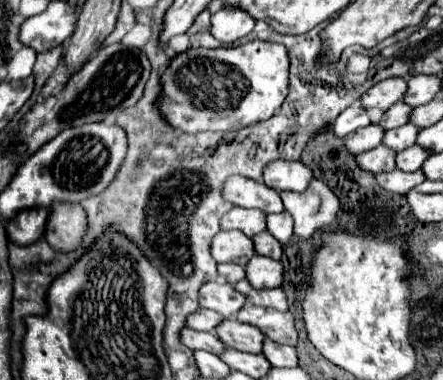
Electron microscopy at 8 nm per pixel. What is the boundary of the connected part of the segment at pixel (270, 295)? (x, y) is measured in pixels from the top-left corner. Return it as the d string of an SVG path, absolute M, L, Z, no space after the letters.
M243 279L243 281L239 281L235 285L235 289L239 293L243 293L247 297L247 301L253 303L253 305L271 307L271 309L279 309L279 311L289 311L287 295L285 295L283 287L277 287L277 289L255 289L253 285L249 285L247 279Z

